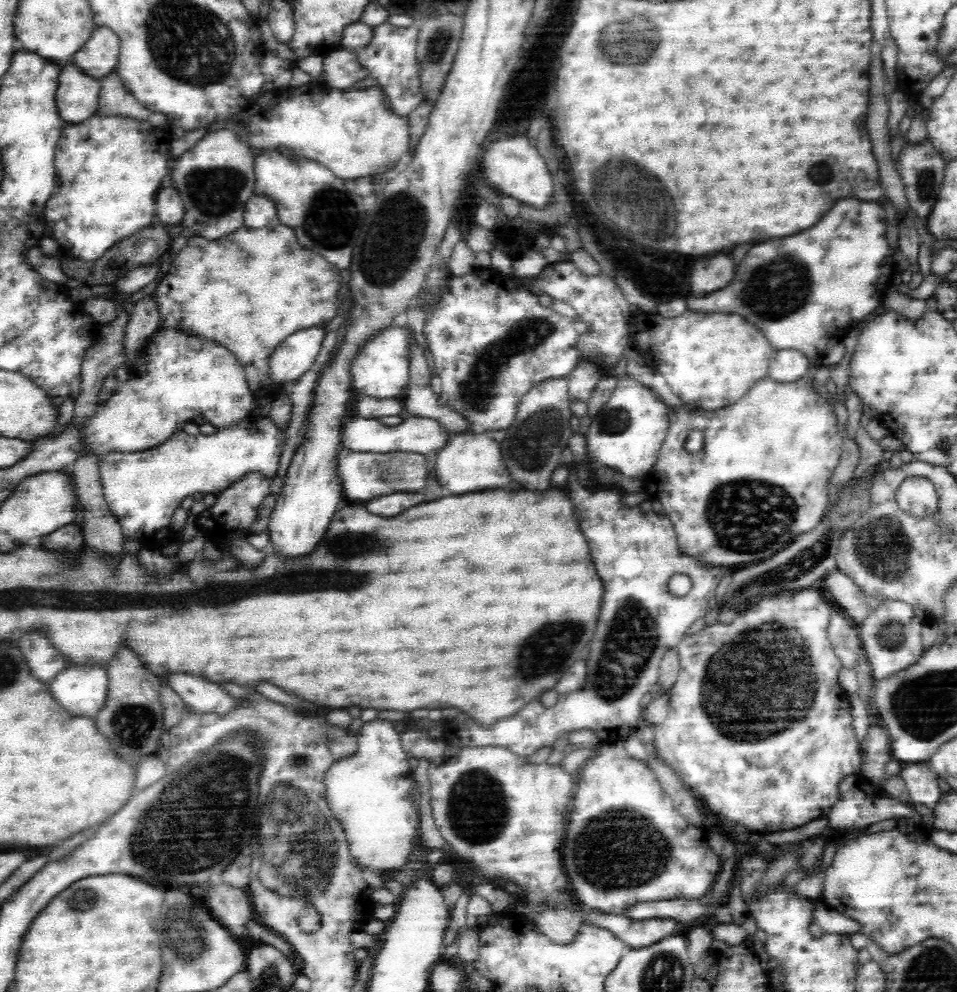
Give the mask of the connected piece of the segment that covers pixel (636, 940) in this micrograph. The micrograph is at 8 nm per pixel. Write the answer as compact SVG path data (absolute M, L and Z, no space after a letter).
M600 912L594 914L594 924L614 932L630 948L656 944L676 930L674 919L630 920L624 916L602 916Z

